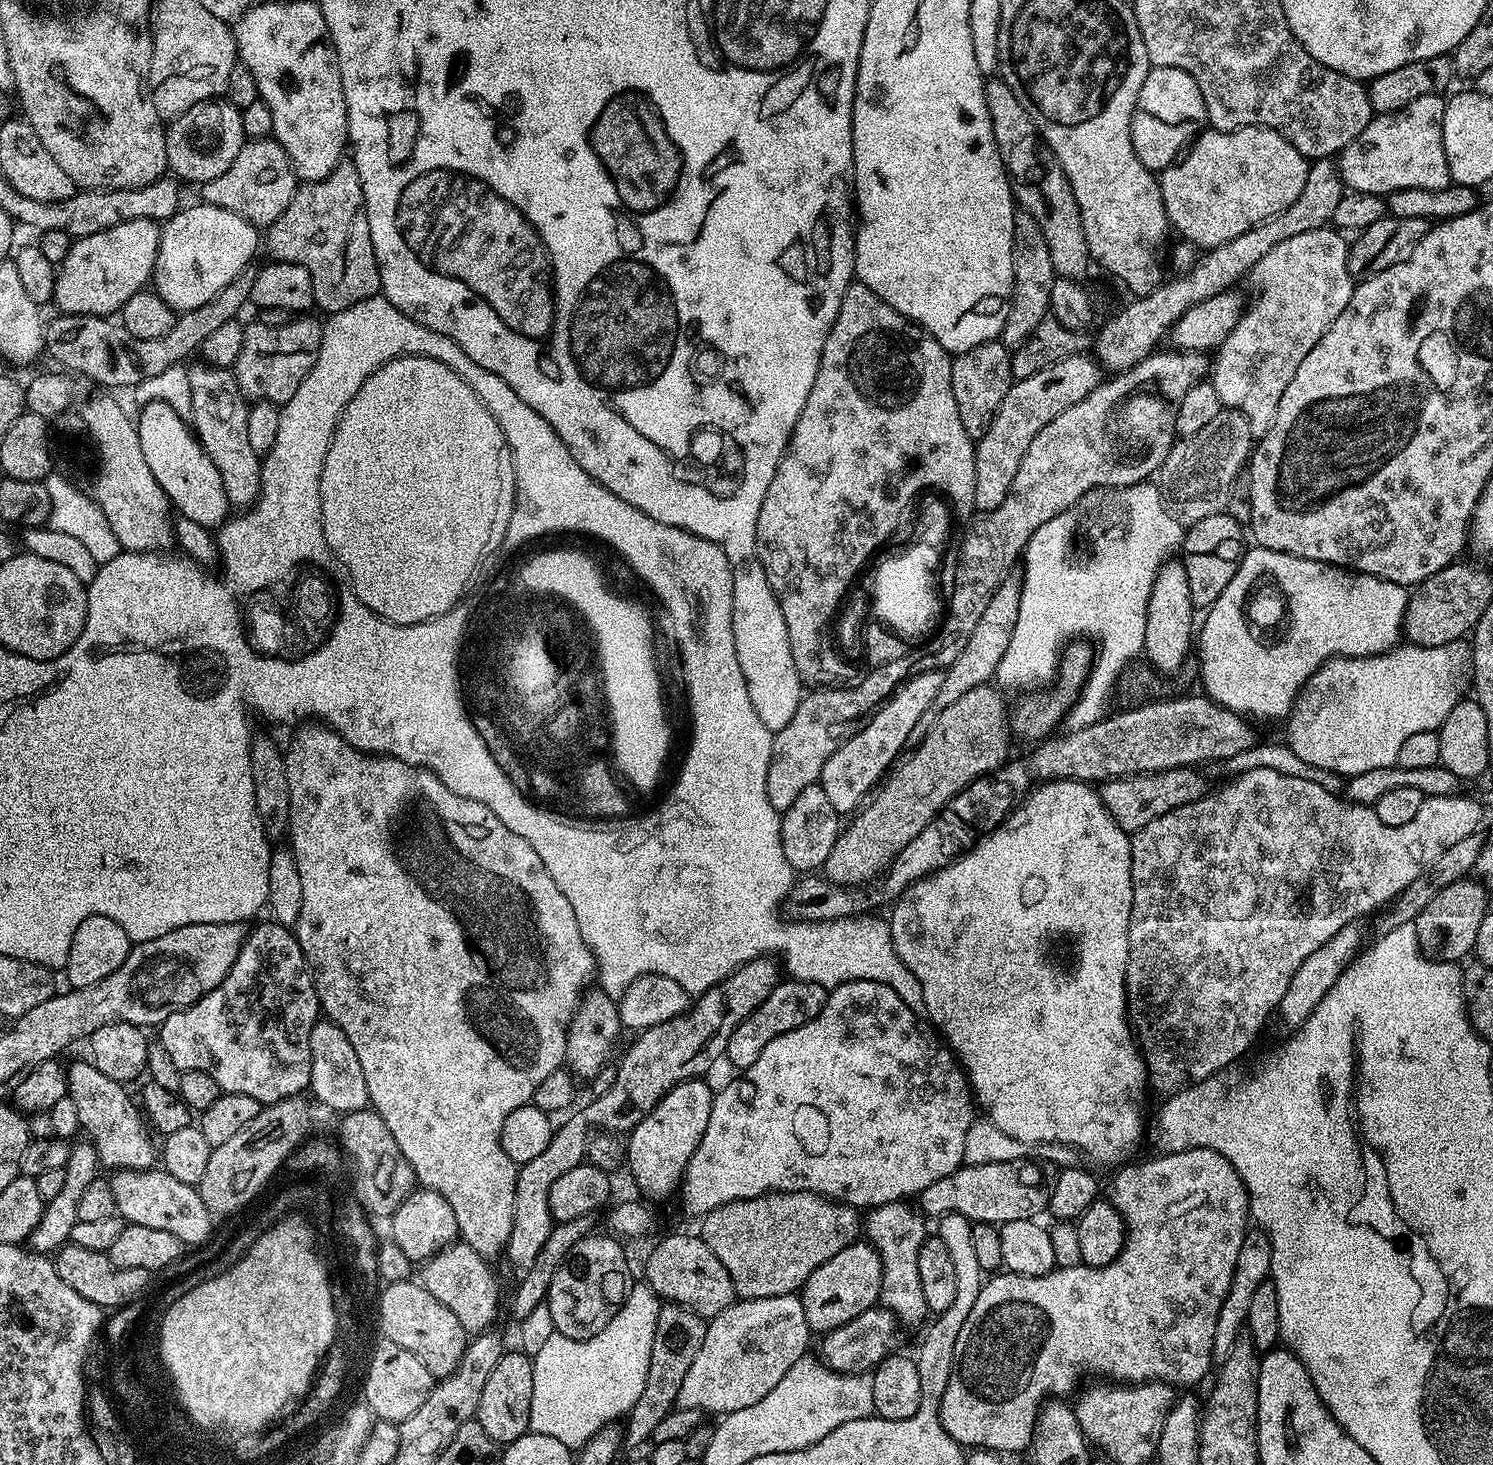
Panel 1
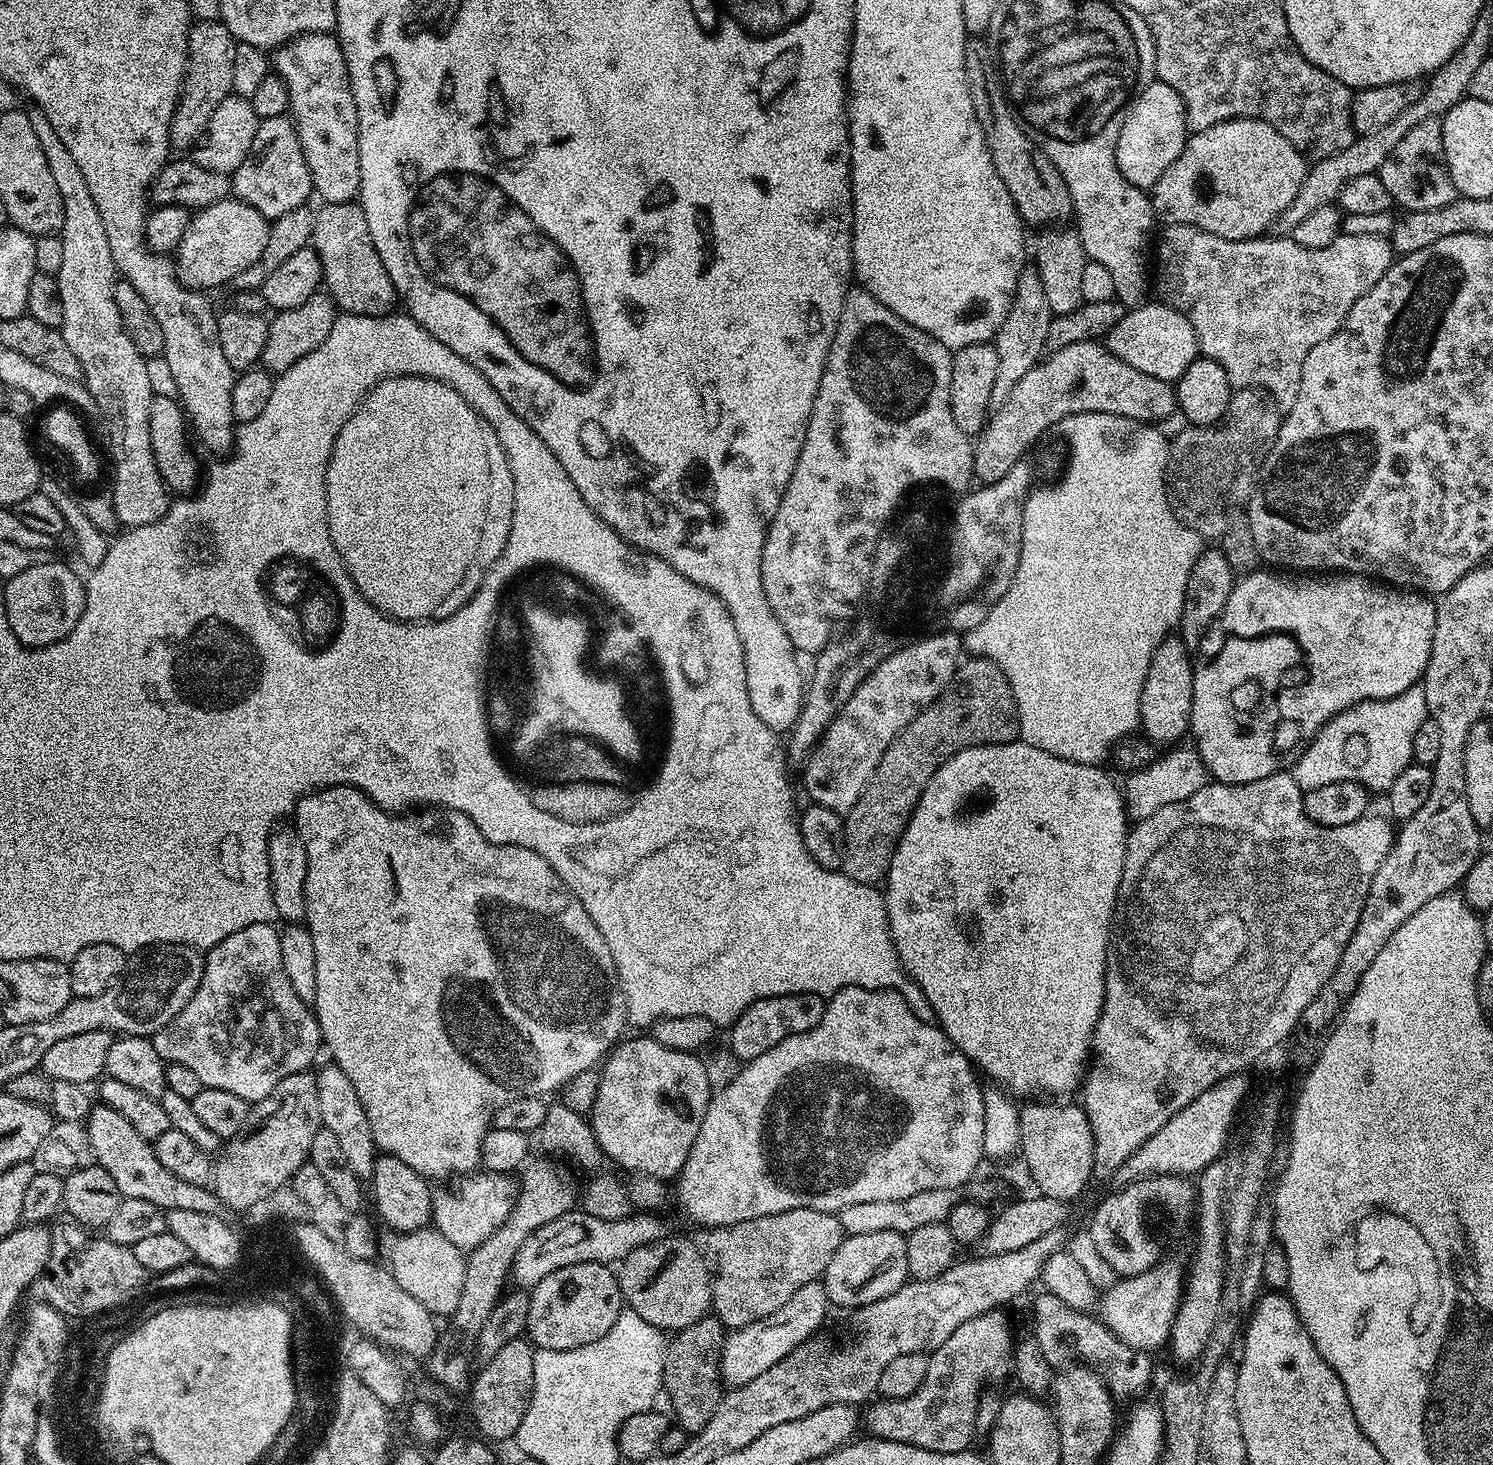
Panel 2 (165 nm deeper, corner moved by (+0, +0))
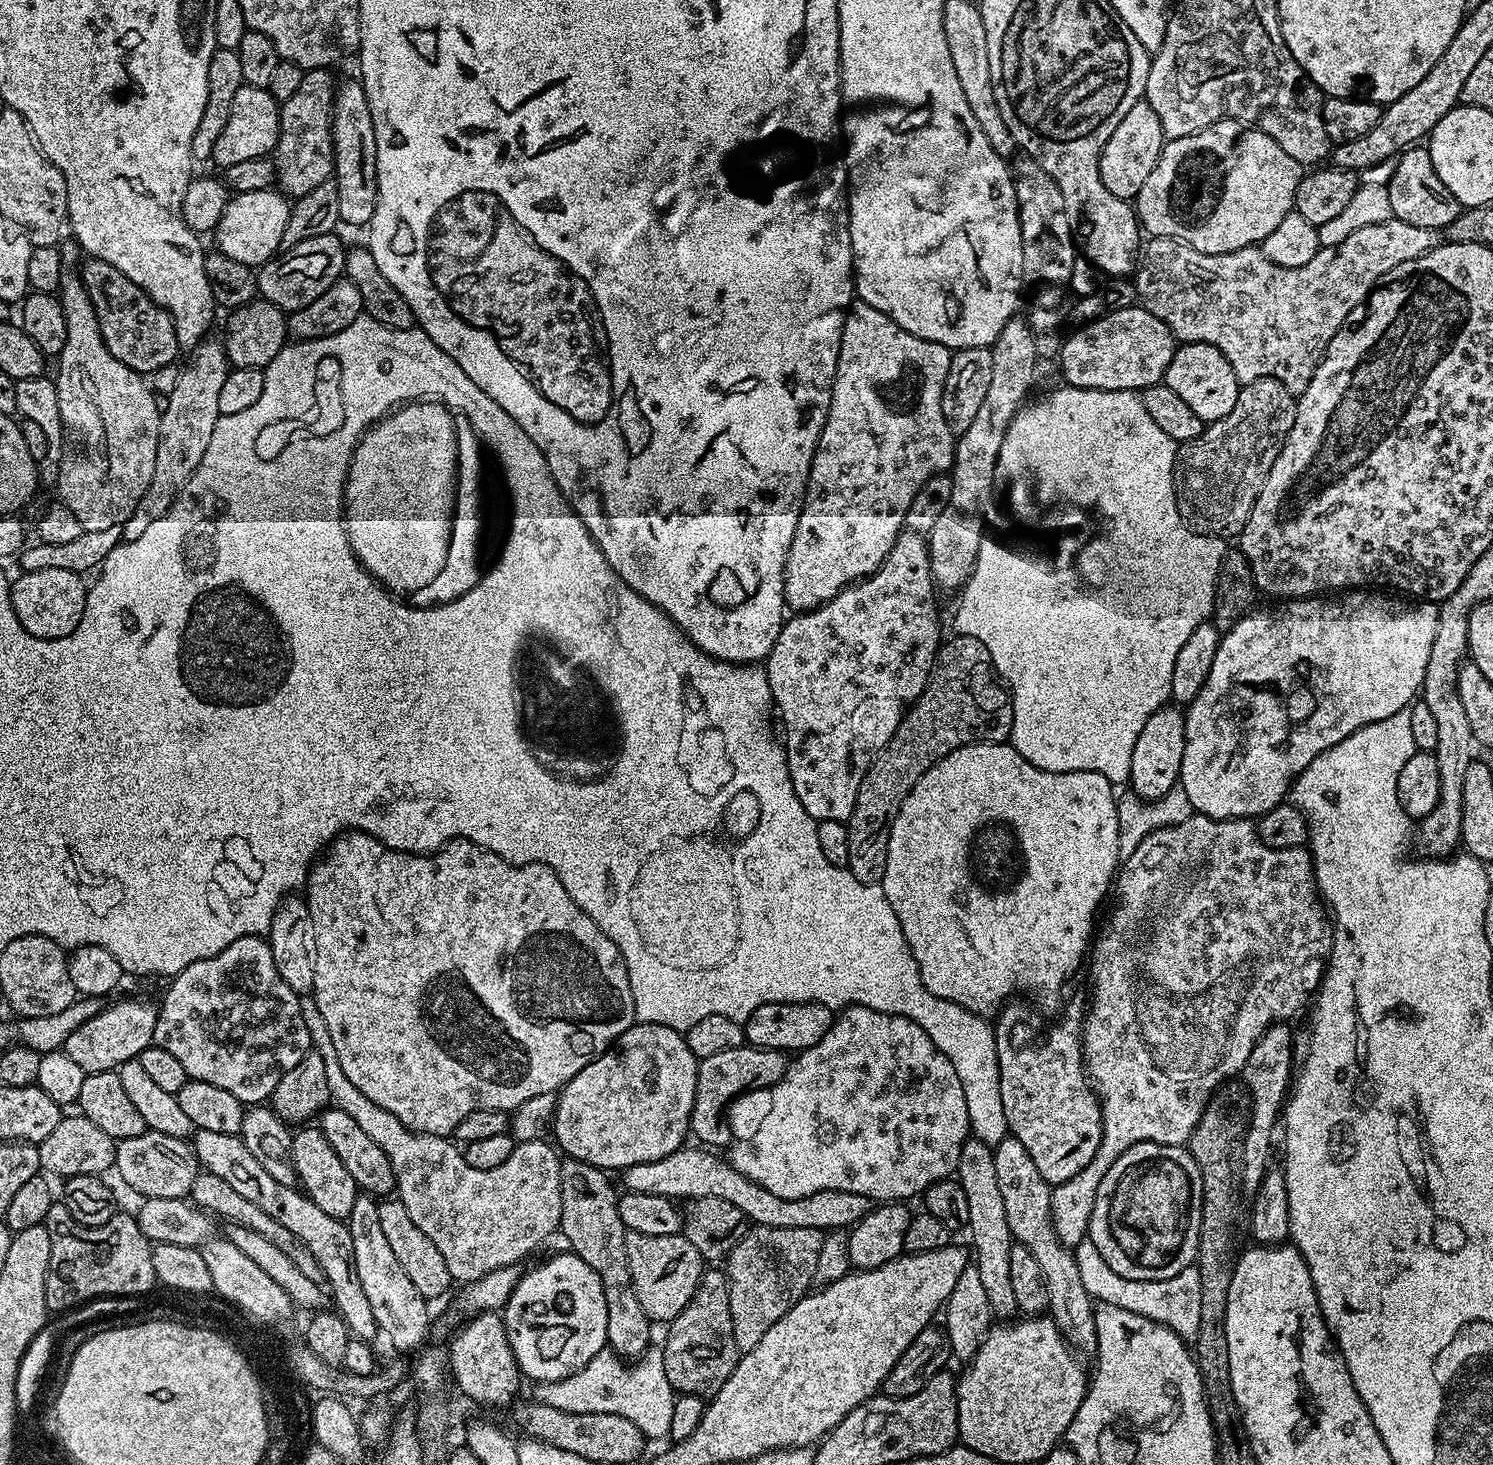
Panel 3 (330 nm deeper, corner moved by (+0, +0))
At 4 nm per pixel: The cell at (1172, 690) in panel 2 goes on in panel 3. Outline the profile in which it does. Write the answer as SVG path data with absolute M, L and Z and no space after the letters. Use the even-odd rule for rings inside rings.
M1165 706L1150 714L1146 726L1142 726L1142 734L1138 734L1138 742L1134 742L1134 758L1130 758L1127 783L1131 791L1141 800L1154 801L1162 799L1171 788L1177 787L1182 766L1182 750L1186 750L1184 712L1176 706Z

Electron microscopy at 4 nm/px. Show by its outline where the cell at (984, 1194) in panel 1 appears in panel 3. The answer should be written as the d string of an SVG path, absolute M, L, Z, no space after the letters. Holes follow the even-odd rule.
M685 1146L658 1162L642 1162L638 1166L623 1169L624 1188L629 1192L658 1194L669 1198L688 1196L689 1201L713 1196L726 1198L733 1206L738 1206L753 1225L774 1226L775 1228L818 1228L821 1230L848 1230L857 1224L867 1212L871 1212L874 1201L869 1196L838 1190L822 1190L806 1198L778 1198L762 1186L750 1182L746 1174L738 1174L734 1166L723 1155L703 1147Z

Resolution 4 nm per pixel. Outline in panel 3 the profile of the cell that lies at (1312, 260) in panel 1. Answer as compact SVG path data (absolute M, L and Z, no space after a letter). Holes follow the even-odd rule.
M1393 218L1354 230L1354 234L1338 242L1338 246L1321 248L1306 266L1287 268L1270 262L1256 246L1230 254L1202 254L1202 250L1194 250L1194 246L1183 244L1181 240L1154 236L1143 245L1134 283L1139 303L1150 310L1154 318L1162 318L1177 341L1213 344L1222 350L1226 362L1234 366L1241 385L1269 376L1282 382L1292 396L1299 398L1306 386L1310 386L1310 378L1314 378L1314 370L1320 365L1334 334L1338 334L1348 315L1363 305L1380 279L1390 274L1394 266L1402 266L1402 262L1410 262L1441 243L1441 229L1410 226L1410 222Z

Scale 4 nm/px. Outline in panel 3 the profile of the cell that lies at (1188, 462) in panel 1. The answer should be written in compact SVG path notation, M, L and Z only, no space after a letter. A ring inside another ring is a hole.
M1258 378L1254 382L1243 385L1238 394L1238 402L1234 402L1234 410L1226 414L1226 418L1211 421L1198 438L1187 440L1176 449L1176 465L1172 471L1176 487L1176 505L1182 514L1185 524L1195 532L1204 536L1221 538L1239 537L1250 518L1250 510L1254 510L1254 502L1270 474L1270 466L1278 458L1286 438L1290 434L1290 426L1294 426L1297 397L1282 386L1274 378Z

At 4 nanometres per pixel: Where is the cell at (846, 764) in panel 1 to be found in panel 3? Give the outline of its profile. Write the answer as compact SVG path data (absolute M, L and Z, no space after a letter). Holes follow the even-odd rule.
M905 530L896 539L896 545L886 554L882 566L864 580L857 580L849 588L843 588L830 602L818 606L809 612L798 612L789 615L780 628L778 638L766 657L768 681L772 691L773 705L778 706L778 716L784 723L784 736L782 743L784 752L788 755L788 769L794 786L794 794L798 794L798 802L802 802L802 810L813 816L817 822L821 820L843 820L847 822L854 810L854 802L858 798L858 786L862 786L862 778L868 772L876 755L890 742L894 730L902 722L909 708L915 704L922 694L922 690L928 685L928 677L936 668L936 653L940 650L942 635L940 636L940 616L936 613L937 589L934 587L932 567L928 557L928 542L921 533Z

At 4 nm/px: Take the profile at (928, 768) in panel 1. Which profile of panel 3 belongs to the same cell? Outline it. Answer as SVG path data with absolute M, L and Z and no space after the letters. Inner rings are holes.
M959 634L953 640L945 639L936 653L936 669L928 677L928 685L922 690L915 704L909 708L902 718L898 730L890 738L888 745L876 755L868 772L862 778L862 786L858 786L858 798L854 802L854 810L847 820L848 837L850 838L850 858L847 869L863 884L879 885L886 874L886 854L890 842L890 830L894 826L894 818L898 818L900 803L910 794L910 790L946 754L955 748L967 744L1003 744L1012 734L1012 698L1005 685L998 679L990 658L990 650L978 642L978 638L970 638Z

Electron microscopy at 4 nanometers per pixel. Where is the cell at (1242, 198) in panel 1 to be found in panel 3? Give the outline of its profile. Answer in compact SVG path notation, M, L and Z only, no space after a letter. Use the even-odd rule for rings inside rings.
M1219 120L1186 138L1168 140L1165 143L1158 162L1154 162L1154 170L1150 170L1150 178L1146 178L1146 182L1142 182L1142 190L1138 190L1136 195L1134 201L1136 219L1140 221L1141 229L1149 237L1165 236L1181 240L1183 244L1194 246L1194 250L1202 250L1202 254L1230 254L1234 250L1259 246L1280 225L1282 218L1286 218L1286 214L1294 211L1296 191L1301 175L1302 165L1294 162L1294 158L1290 158L1290 154L1286 154L1286 150L1282 150L1282 146L1278 146L1278 142L1274 142L1274 138L1270 138L1270 134L1266 134L1261 128L1241 124L1238 120Z

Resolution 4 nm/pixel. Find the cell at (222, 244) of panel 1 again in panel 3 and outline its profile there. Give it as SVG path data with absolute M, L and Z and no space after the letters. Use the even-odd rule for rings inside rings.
M267 188L253 192L237 192L222 210L222 218L214 233L215 247L226 258L242 262L256 270L281 251L282 234L286 234L286 222L290 218L290 200L283 192Z

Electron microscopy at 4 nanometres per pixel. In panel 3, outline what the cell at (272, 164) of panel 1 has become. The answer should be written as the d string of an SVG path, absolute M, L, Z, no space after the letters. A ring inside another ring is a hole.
M327 68L307 69L296 93L280 104L280 137L274 153L275 183L289 198L310 194L314 186L333 179L336 163L332 145L332 101L336 99L336 90L332 74Z

